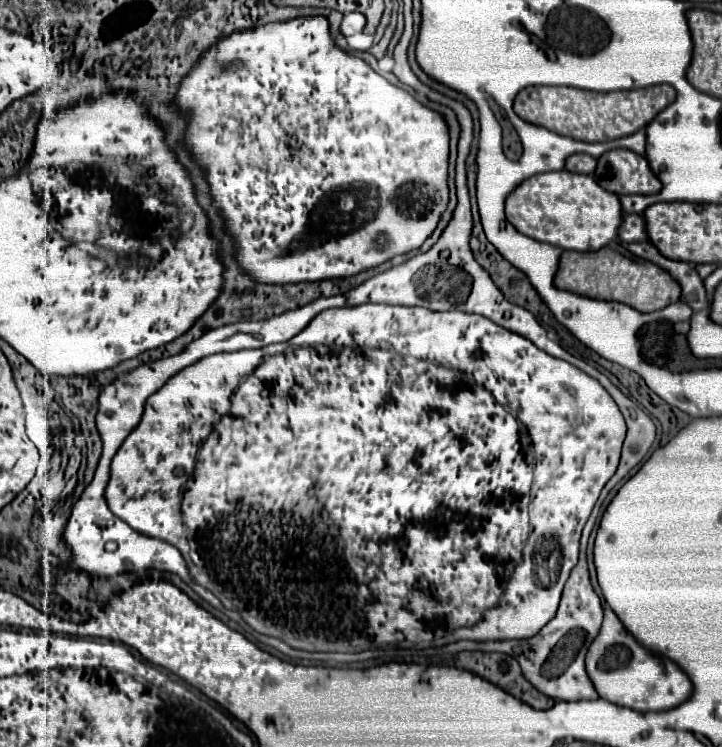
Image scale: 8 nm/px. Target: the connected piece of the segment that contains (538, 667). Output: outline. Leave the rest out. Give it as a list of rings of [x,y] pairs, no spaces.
[[[582,539],[580,545],[580,561],[572,569],[570,579],[564,585],[562,601],[556,611],[556,617],[548,621],[534,637],[530,639],[510,639],[510,641],[486,641],[484,645],[478,645],[478,641],[456,641],[450,643],[446,649],[448,653],[458,653],[458,651],[502,651],[510,653],[518,659],[524,677],[538,687],[542,693],[548,697],[554,697],[556,701],[576,701],[576,699],[598,699],[600,695],[596,693],[586,667],[584,659],[588,653],[590,643],[598,635],[602,625],[602,603],[600,597],[594,593],[592,583],[590,583],[590,573],[588,573],[588,563],[586,563],[586,539]]]

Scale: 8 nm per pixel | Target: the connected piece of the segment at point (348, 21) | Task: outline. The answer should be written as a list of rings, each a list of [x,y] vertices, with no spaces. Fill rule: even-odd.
[[[348,13],[348,15],[344,15],[340,29],[346,37],[350,37],[354,33],[360,33],[364,29],[364,25],[366,25],[366,17],[362,13]]]

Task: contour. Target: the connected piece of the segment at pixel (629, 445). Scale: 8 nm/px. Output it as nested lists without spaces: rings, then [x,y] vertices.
[[[596,373],[596,379],[600,379],[600,383],[604,385],[604,389],[612,395],[612,399],[618,403],[620,411],[624,413],[626,417],[626,423],[628,423],[628,435],[626,435],[626,441],[624,441],[624,447],[622,447],[622,459],[620,459],[620,465],[616,469],[616,473],[612,475],[612,479],[606,483],[602,495],[608,495],[608,491],[624,477],[632,471],[632,467],[636,467],[644,457],[646,453],[650,451],[652,447],[652,439],[656,435],[656,427],[652,427],[654,423],[650,421],[650,417],[638,409],[634,405],[634,401],[630,397],[626,397],[618,387],[614,387],[612,383],[608,383],[604,379],[604,375],[598,375]]]

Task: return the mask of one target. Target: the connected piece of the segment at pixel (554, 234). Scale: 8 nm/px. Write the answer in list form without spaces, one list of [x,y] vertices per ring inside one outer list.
[[[550,171],[518,185],[506,199],[506,219],[524,235],[572,251],[598,251],[618,239],[622,203],[618,195],[602,189],[590,175]]]

